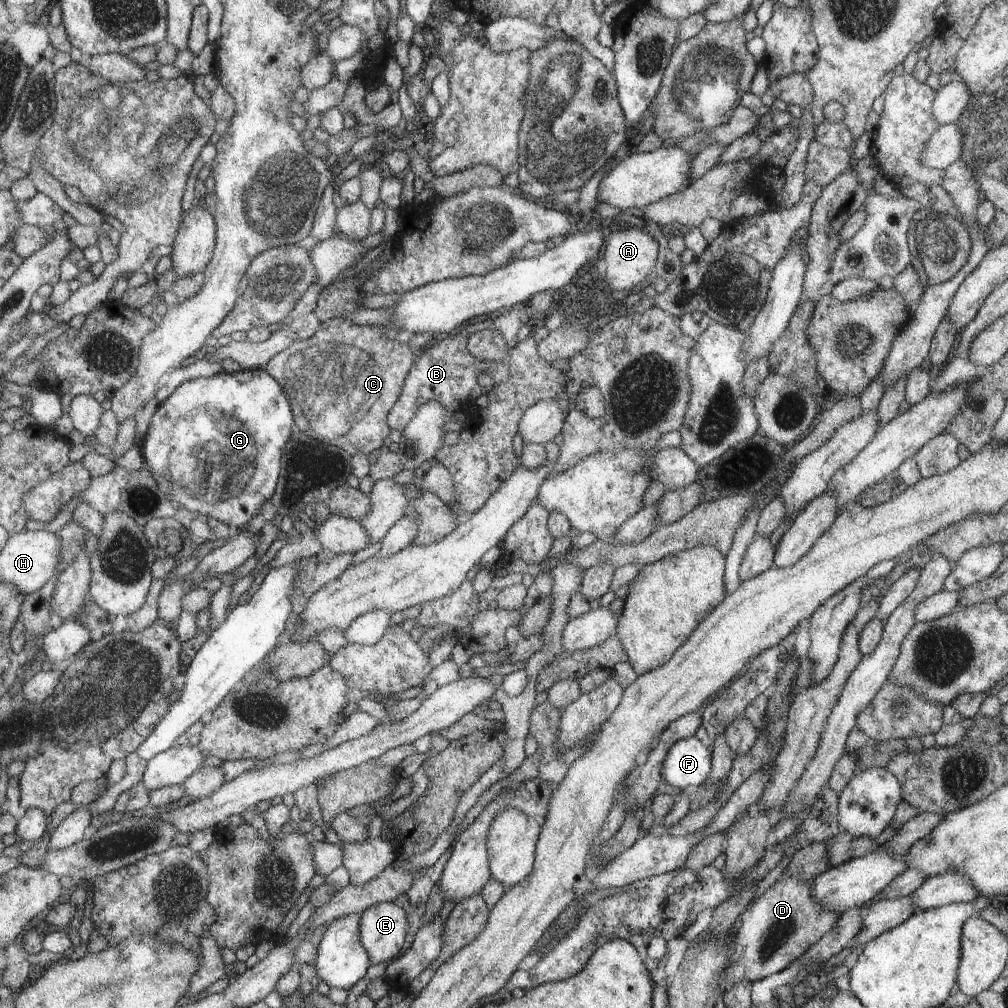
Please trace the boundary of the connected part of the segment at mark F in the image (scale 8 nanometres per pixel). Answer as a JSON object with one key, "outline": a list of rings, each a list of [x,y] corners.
{"outline":[[[698,738],[681,739],[672,746],[662,776],[668,784],[682,790],[700,787],[712,772],[714,752]]]}

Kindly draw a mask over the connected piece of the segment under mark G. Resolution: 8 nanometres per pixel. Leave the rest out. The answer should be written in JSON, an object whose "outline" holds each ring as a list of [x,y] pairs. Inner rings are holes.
{"outline":[[[241,370],[240,372],[233,372],[231,374],[216,374],[216,376],[210,376],[210,378],[198,378],[184,382],[179,388],[176,388],[169,398],[166,398],[163,402],[158,403],[158,408],[150,420],[150,425],[145,432],[145,439],[141,446],[141,454],[143,455],[148,470],[154,477],[162,475],[172,482],[173,497],[168,498],[178,506],[201,515],[214,517],[229,525],[236,526],[236,528],[245,528],[248,524],[255,522],[258,510],[262,508],[262,505],[271,500],[278,478],[280,478],[280,464],[282,464],[282,452],[284,452],[285,446],[288,440],[292,436],[292,426],[294,426],[294,418],[292,418],[292,410],[290,410],[290,404],[282,386],[275,377],[272,377],[266,370]]]}

